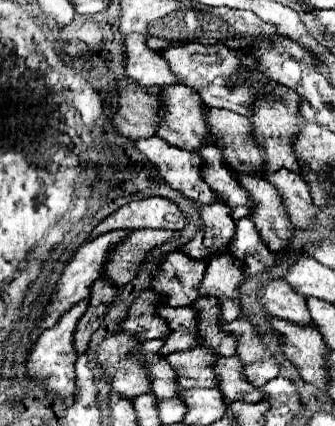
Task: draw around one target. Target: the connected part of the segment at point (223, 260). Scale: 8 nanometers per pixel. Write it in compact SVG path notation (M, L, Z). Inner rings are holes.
M213 254L205 258L205 276L199 284L199 296L215 296L219 304L237 304L237 286L243 282L243 272L229 254Z

